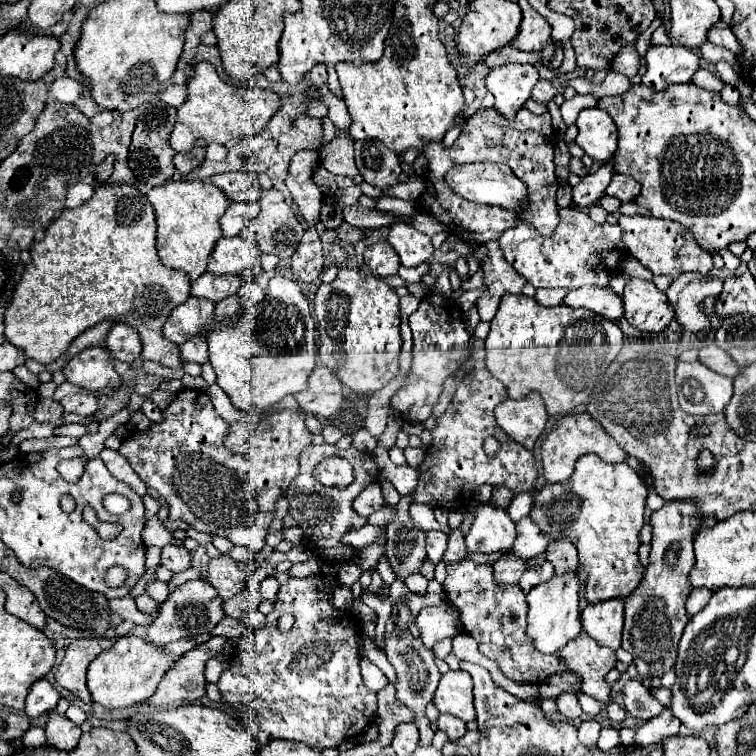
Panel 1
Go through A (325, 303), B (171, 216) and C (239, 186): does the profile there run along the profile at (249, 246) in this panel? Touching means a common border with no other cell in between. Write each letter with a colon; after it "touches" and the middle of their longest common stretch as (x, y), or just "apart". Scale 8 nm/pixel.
A: apart
B: touches (211, 253)
C: apart

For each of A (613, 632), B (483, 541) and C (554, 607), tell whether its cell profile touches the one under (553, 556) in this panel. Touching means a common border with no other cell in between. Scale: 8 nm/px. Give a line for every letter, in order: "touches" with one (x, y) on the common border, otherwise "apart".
A: apart
B: apart
C: touches (565, 573)

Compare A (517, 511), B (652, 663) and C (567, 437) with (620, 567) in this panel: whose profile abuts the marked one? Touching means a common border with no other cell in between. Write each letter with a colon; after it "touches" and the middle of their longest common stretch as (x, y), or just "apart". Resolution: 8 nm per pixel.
A: touches (533, 504)
B: touches (635, 587)
C: touches (582, 456)

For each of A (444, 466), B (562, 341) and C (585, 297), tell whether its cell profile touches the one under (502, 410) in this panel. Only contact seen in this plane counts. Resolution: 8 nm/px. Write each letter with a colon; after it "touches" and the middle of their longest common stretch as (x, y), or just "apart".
A: touches (503, 429)
B: touches (528, 394)
C: apart

